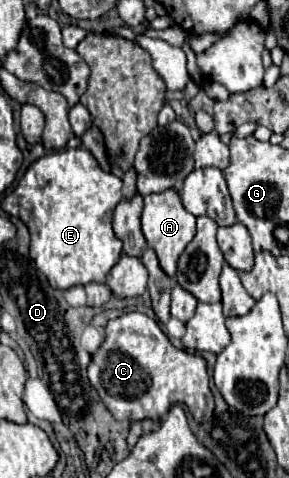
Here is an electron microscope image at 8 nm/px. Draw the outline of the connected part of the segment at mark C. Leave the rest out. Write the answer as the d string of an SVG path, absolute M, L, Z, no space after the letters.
M127 312L109 320L105 340L91 356L89 382L117 420L159 420L173 404L187 404L197 422L213 416L213 394L205 360L199 354L177 350L159 322L141 312Z

